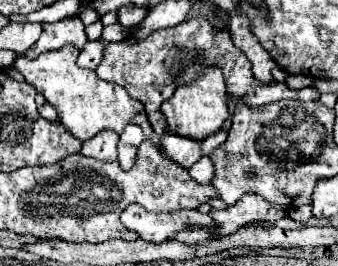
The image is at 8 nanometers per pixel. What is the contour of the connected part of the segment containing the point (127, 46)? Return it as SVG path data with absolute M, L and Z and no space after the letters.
M200 16L192 18L188 22L182 22L174 28L156 30L142 42L130 42L126 38L122 42L106 46L104 60L96 68L96 74L106 82L124 86L134 100L144 104L144 110L146 110L148 120L154 126L156 134L164 134L168 130L168 126L162 118L160 104L164 100L168 100L180 84L196 80L200 76L200 72L204 72L204 68L210 64L218 64L224 70L226 78L234 72L234 98L246 98L248 104L252 104L252 106L270 104L270 102L276 102L282 98L294 98L294 100L304 100L304 102L320 98L320 92L316 86L308 86L302 90L290 90L288 86L278 84L278 82L274 82L270 86L260 84L252 76L252 70L250 70L252 64L248 62L244 52L236 50L236 46L232 44L228 30L218 30L206 18L200 18Z

